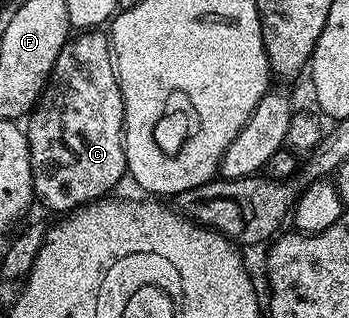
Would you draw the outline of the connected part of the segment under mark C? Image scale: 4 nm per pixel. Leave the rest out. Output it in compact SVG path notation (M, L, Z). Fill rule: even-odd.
M81 31L70 36L55 59L49 83L37 100L37 106L24 122L25 138L31 155L33 195L57 215L68 215L91 201L108 198L121 180L126 180L125 116L123 95L113 68L109 38L101 31Z

